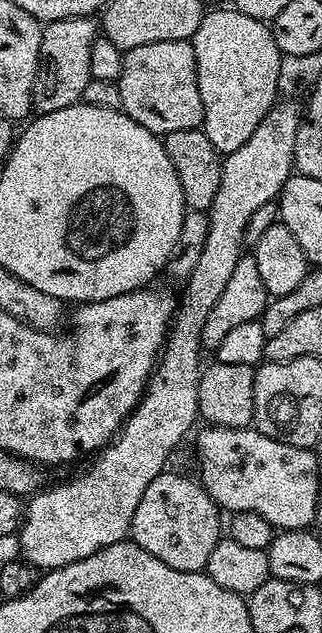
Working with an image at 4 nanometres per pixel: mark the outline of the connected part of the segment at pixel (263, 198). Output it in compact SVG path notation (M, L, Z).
M295 99L280 100L267 112L265 119L257 123L257 131L249 135L248 141L222 158L221 185L217 187L217 195L213 195L210 209L206 210L205 245L201 247L197 267L193 267L185 279L184 285L187 286L183 294L178 294L167 340L163 342L155 370L147 380L143 398L128 415L122 429L94 454L95 462L84 473L77 474L72 481L56 489L38 492L26 502L23 520L17 530L19 551L22 560L36 569L60 569L69 563L77 563L77 559L89 559L89 555L113 543L128 540L133 511L137 511L145 487L168 468L167 456L182 443L187 432L190 434L196 428L195 421L200 420L201 327L205 327L213 303L217 303L221 291L225 291L233 267L237 267L240 257L244 256L243 236L253 211L275 201L293 175L297 131L304 116L304 110Z

